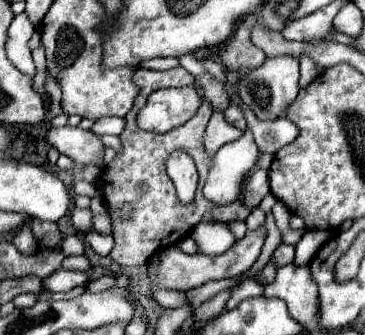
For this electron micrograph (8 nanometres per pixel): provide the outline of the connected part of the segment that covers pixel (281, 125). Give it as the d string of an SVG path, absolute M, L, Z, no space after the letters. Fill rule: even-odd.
M235 94L233 100L235 104L241 104L245 108L245 118L247 118L247 126L251 128L253 136L255 136L255 144L261 152L277 152L279 148L283 148L285 144L293 142L299 134L299 128L289 120L273 120L273 122L261 122L253 116L253 112L239 100L239 96Z

